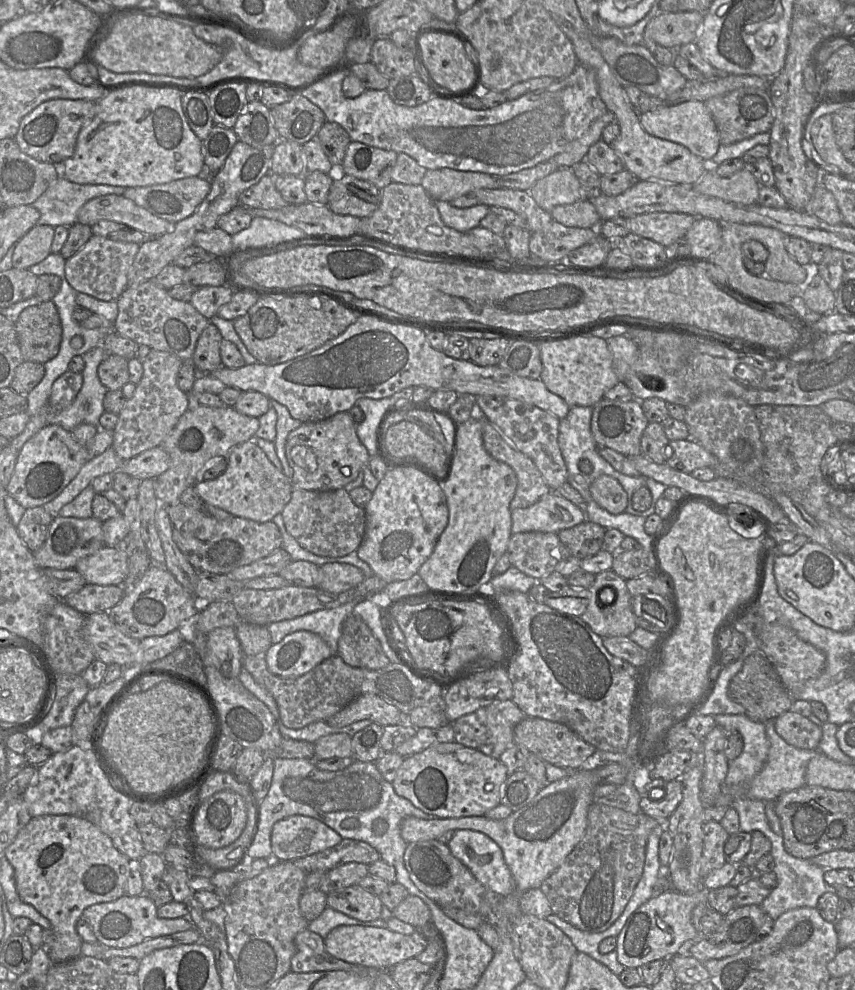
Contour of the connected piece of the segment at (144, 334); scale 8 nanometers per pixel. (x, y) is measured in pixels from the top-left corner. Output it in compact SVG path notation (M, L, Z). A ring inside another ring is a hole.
M154 280L146 281L135 288L126 287L116 302L118 315L113 322L114 332L138 345L172 353L182 361L191 361L197 340L210 323L190 302L173 299Z

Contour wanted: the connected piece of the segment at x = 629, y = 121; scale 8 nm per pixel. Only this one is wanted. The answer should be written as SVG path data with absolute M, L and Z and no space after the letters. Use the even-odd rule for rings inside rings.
M586 39L571 41L579 64L594 72L600 98L620 127L620 136L612 148L623 161L625 169L638 180L695 185L708 170L709 164L683 145L648 134L641 126L639 113L629 101L625 88L618 82L600 51L595 49Z

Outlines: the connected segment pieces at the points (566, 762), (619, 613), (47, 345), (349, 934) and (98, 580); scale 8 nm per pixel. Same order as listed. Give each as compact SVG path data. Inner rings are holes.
M525 717L513 732L514 742L524 746L530 753L561 768L579 769L597 749L585 742L566 725L537 717Z
M612 570L603 571L595 575L589 591L589 604L580 618L594 633L601 638L629 636L637 628L625 579ZM606 586L615 590L611 603L603 603L599 598L601 589Z
M52 301L25 308L14 323L22 358L44 364L57 356L62 340L62 325Z
M341 925L332 929L323 938L325 948L332 956L345 962L390 970L398 963L415 958L422 953L427 941L420 935L405 935L388 927L368 927L359 925Z
M103 546L93 554L80 559L74 569L82 575L86 584L122 586L128 575L128 557L116 547Z

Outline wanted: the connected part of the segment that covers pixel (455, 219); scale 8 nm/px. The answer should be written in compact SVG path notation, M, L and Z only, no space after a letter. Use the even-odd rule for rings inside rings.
M435 201L435 205L443 223L462 233L478 227L481 220L490 212L490 207L483 203L469 208L457 208L445 201Z

